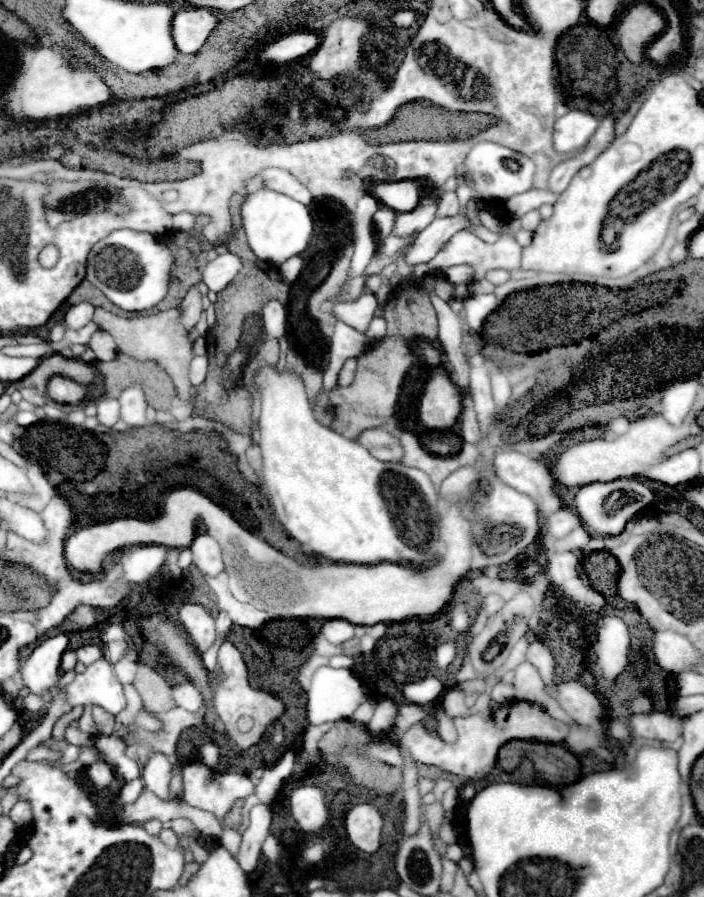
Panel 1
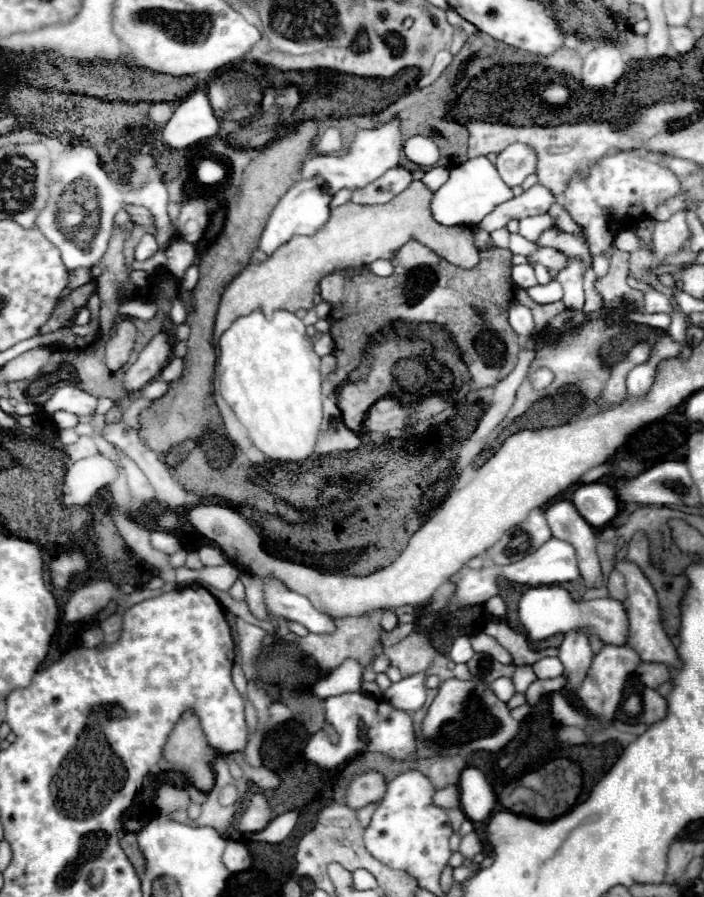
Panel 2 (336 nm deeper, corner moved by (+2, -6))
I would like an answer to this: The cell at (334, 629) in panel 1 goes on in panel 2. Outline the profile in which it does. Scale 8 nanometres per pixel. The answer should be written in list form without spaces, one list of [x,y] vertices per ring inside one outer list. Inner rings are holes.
[[[264,578],[264,600],[266,600],[266,608],[272,614],[284,616],[292,622],[300,622],[312,634],[334,634],[336,632],[334,618],[318,612],[310,604],[308,598],[284,588],[274,578]]]

